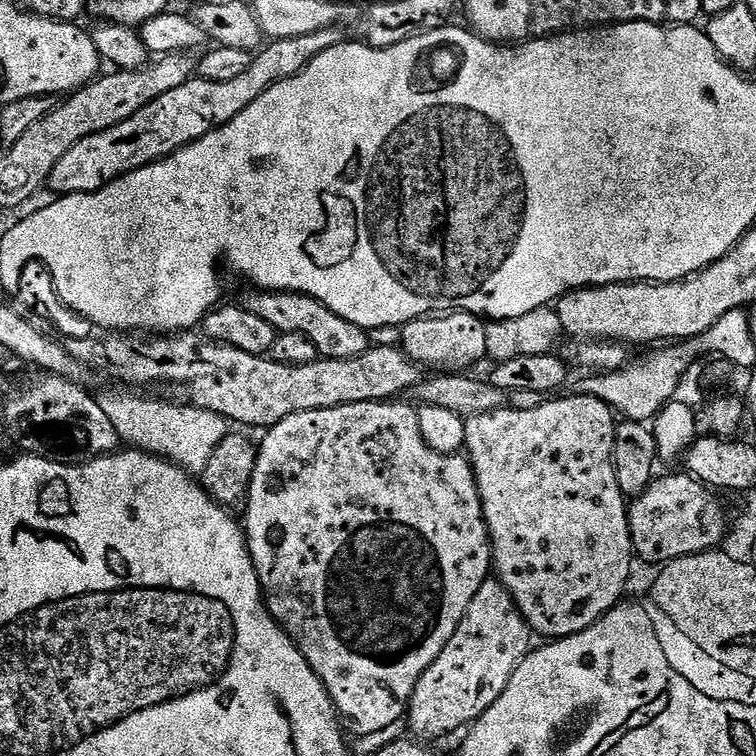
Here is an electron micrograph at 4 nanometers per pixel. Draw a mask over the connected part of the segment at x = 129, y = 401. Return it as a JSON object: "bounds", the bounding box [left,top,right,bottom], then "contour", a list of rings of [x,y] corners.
{"bounds":[98,392,230,474],"contour":[[[108,392],[99,393],[98,399],[114,430],[118,430],[118,438],[129,449],[161,456],[189,474],[199,474],[210,462],[218,442],[230,434],[229,421],[222,414],[194,408],[188,402],[167,404],[164,400],[143,400],[140,396],[111,396]]]}

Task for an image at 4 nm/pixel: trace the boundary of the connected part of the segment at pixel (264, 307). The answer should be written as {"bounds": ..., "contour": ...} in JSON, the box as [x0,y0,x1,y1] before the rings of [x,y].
{"bounds":[242,290,370,360],"contour":[[[248,290],[242,300],[242,306],[250,314],[262,318],[262,322],[270,322],[277,333],[293,332],[303,334],[314,342],[314,350],[325,360],[338,358],[358,358],[370,346],[369,333],[359,328],[354,322],[346,322],[334,310],[330,310],[313,296],[301,292],[265,292],[263,290]]]}

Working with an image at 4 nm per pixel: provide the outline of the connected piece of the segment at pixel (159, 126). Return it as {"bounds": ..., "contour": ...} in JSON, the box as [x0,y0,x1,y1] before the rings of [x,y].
{"bounds":[47,27,345,197],"contour":[[[339,27],[326,30],[314,30],[314,34],[302,34],[300,38],[282,38],[265,43],[253,55],[250,66],[246,66],[238,78],[229,78],[227,82],[206,82],[193,78],[182,82],[178,90],[169,90],[162,98],[154,98],[138,114],[126,118],[126,122],[118,122],[118,126],[110,126],[110,130],[102,130],[98,134],[90,134],[90,138],[82,138],[75,146],[70,146],[66,154],[50,170],[47,187],[56,191],[57,197],[74,194],[90,194],[106,187],[119,176],[138,170],[142,166],[152,164],[164,156],[174,154],[185,148],[193,140],[202,138],[238,118],[250,102],[258,102],[270,86],[282,82],[286,78],[294,78],[318,54],[330,50],[335,44],[345,43]]]}

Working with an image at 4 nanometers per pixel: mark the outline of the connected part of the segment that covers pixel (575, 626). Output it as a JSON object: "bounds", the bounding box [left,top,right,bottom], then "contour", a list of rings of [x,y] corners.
{"bounds":[464,394,634,638],"contour":[[[569,394],[536,402],[533,408],[505,406],[490,414],[469,416],[464,421],[466,426],[464,446],[468,459],[472,461],[474,478],[484,511],[484,521],[488,527],[488,537],[492,543],[492,567],[495,579],[503,582],[509,595],[516,603],[517,610],[537,637],[563,638],[586,630],[593,622],[602,619],[610,609],[621,603],[623,596],[620,595],[628,588],[628,579],[632,576],[634,553],[632,551],[632,539],[630,538],[630,526],[628,525],[628,504],[618,486],[618,478],[612,461],[617,423],[617,417],[606,402],[600,401],[594,396],[571,396]]]}

